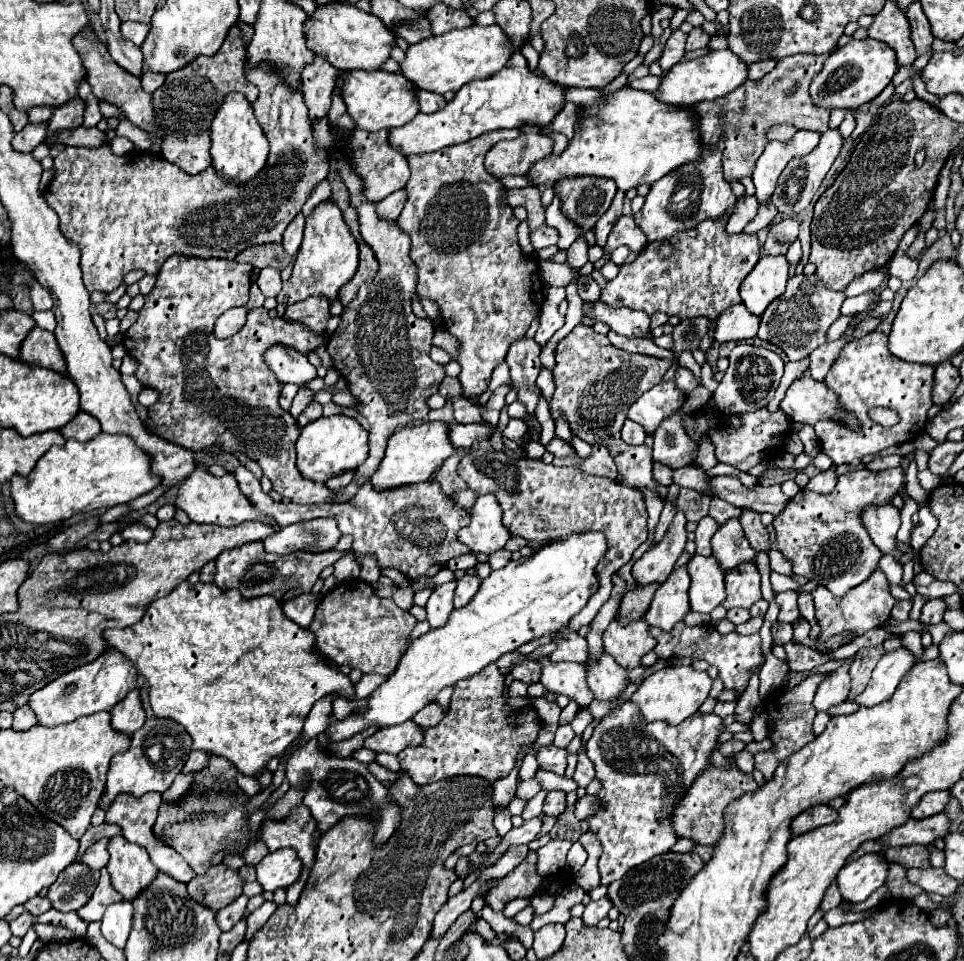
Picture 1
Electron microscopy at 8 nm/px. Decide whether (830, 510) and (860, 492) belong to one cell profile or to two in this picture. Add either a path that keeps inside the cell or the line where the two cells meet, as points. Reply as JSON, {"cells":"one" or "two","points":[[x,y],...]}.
{"cells":"one","points":[[844,500]]}

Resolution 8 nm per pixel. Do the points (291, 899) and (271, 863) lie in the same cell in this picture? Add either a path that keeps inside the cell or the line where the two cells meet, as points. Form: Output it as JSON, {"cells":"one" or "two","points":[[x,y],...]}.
{"cells":"two","points":[[285,889],[287,889],[289,886],[292,886],[295,882],[298,882],[298,879],[302,874],[303,866]]}

